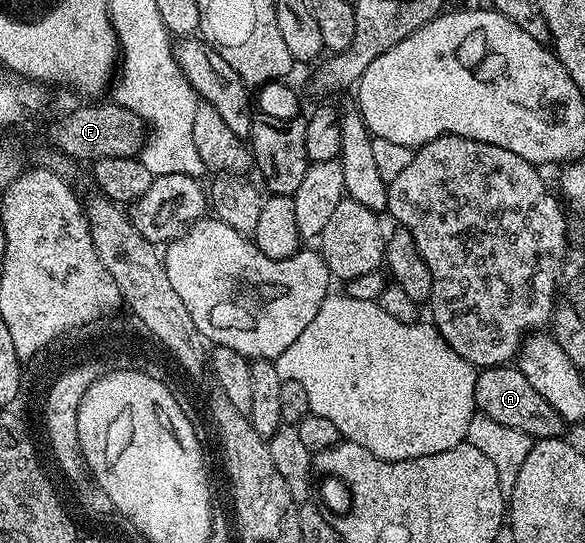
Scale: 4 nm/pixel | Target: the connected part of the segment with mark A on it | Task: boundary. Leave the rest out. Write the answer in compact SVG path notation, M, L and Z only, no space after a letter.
M516 366L480 369L475 382L475 402L480 415L499 422L499 426L511 426L511 430L519 430L534 440L560 437L564 433L561 431L567 428L559 410L555 410L555 406L551 406L551 402L523 378L521 369Z

